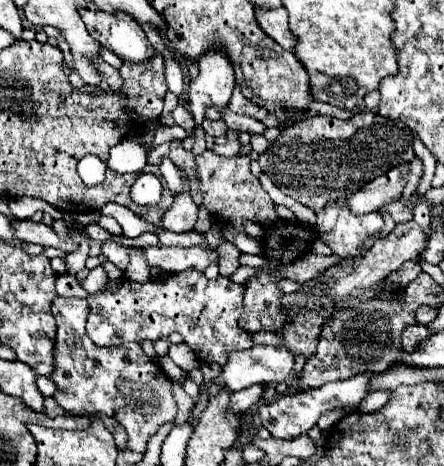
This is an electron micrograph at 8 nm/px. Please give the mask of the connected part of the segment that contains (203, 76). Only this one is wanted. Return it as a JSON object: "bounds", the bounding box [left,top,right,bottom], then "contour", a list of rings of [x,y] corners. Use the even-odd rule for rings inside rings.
{"bounds":[189,49,235,126],"contour":[[[209,49],[199,57],[199,75],[189,83],[189,109],[196,126],[205,118],[205,109],[227,109],[235,87],[235,71],[231,59],[221,49]]]}

